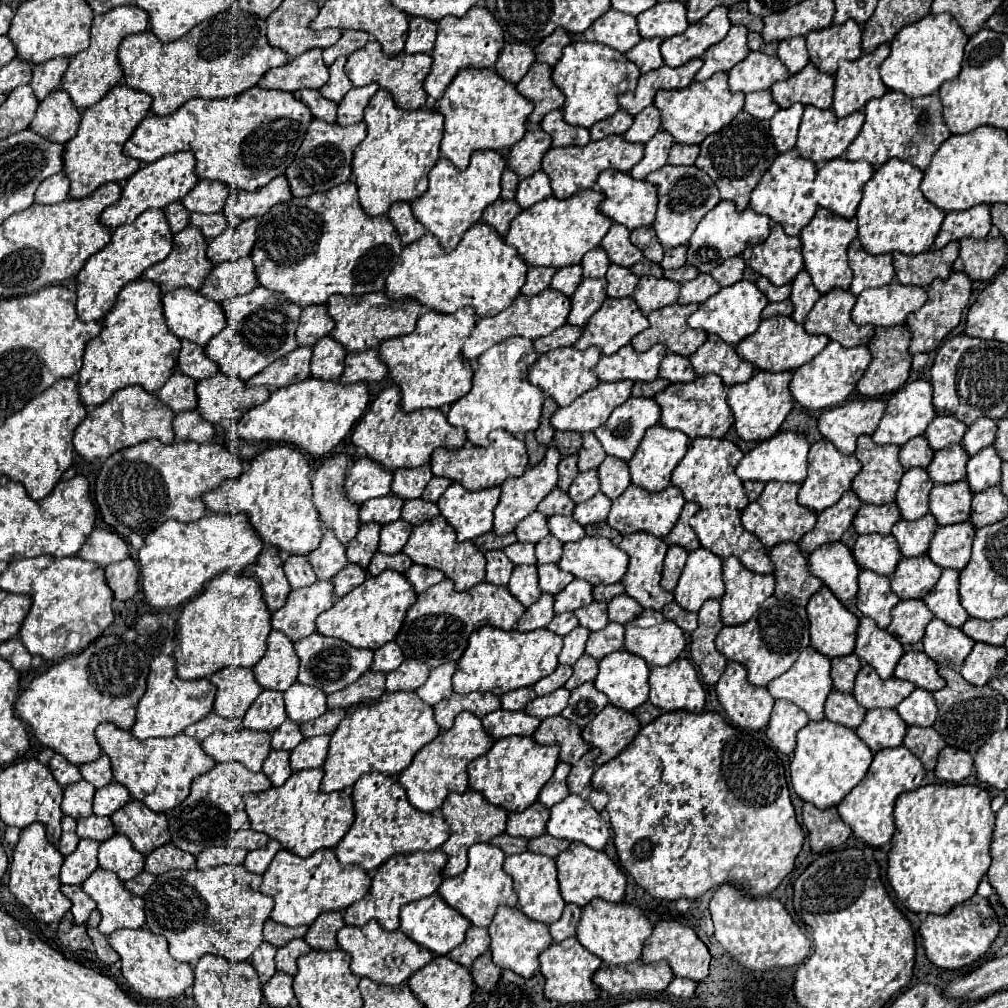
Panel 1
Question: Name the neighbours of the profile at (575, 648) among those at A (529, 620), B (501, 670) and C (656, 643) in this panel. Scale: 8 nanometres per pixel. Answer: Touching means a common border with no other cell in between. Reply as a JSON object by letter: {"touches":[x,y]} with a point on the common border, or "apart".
{"A":"apart","B":{"touches":[559,651]},"C":"apart"}

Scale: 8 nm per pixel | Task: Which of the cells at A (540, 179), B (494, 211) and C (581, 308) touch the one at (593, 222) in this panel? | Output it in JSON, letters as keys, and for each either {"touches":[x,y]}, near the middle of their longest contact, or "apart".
{"A":{"touches":[537,202]},"B":{"touches":[512,220]},"C":"apart"}

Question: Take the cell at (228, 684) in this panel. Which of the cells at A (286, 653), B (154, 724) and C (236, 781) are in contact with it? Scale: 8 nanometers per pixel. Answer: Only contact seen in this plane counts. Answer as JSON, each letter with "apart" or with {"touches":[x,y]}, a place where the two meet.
{"A":{"touches":[255,678]},"B":{"touches":[216,692]},"C":"apart"}

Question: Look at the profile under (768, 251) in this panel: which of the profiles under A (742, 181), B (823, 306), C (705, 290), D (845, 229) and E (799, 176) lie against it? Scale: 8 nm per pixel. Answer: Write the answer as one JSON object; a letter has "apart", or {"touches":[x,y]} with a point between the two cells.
{"A":"apart","B":"apart","C":"apart","D":{"touches":[801,251]},"E":{"touches":[784,230]}}

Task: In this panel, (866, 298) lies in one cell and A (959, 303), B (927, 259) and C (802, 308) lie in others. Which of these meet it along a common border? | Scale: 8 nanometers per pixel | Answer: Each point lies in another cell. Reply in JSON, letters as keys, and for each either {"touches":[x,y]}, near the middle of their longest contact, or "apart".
{"A":{"touches":[918,308]},"B":{"touches":[910,284]},"C":"apart"}

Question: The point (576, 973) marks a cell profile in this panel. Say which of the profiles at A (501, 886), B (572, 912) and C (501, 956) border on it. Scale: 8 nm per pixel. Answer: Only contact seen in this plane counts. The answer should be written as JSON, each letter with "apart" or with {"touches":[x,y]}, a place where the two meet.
{"A":"apart","B":{"touches":[564,940]},"C":{"touches":[541,953]}}

